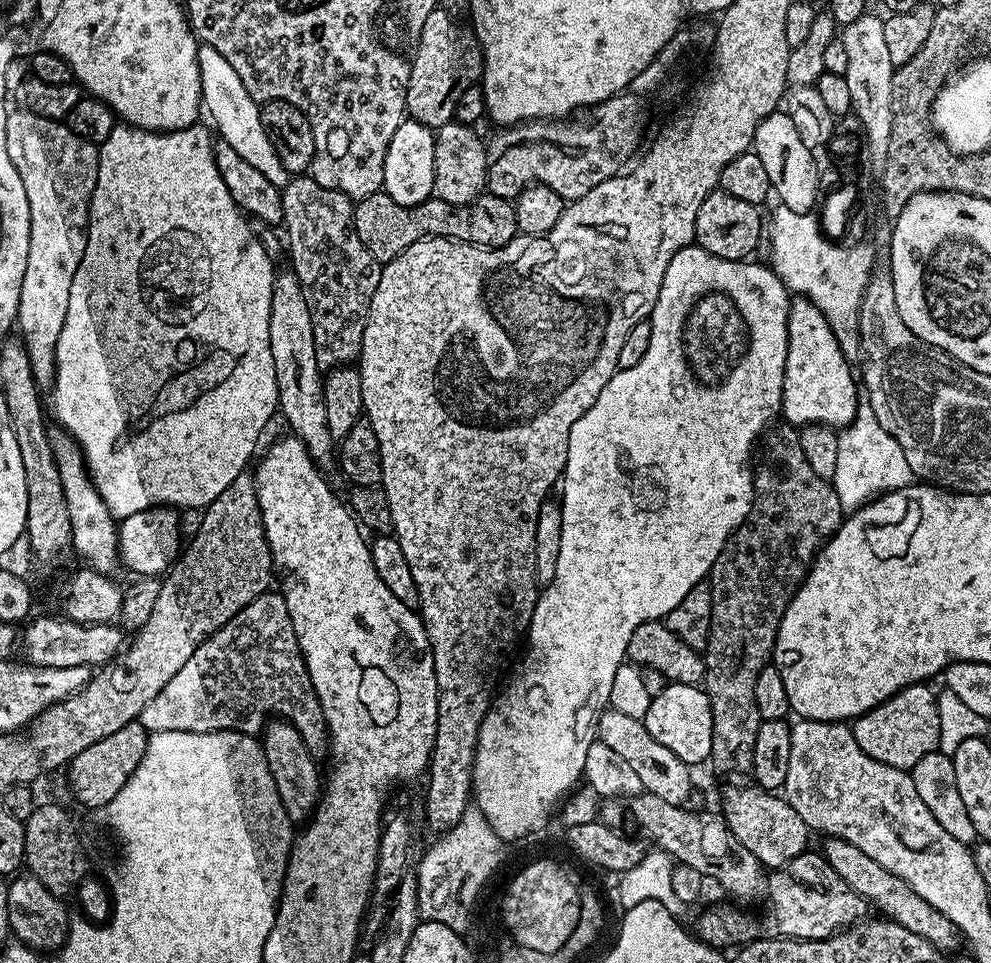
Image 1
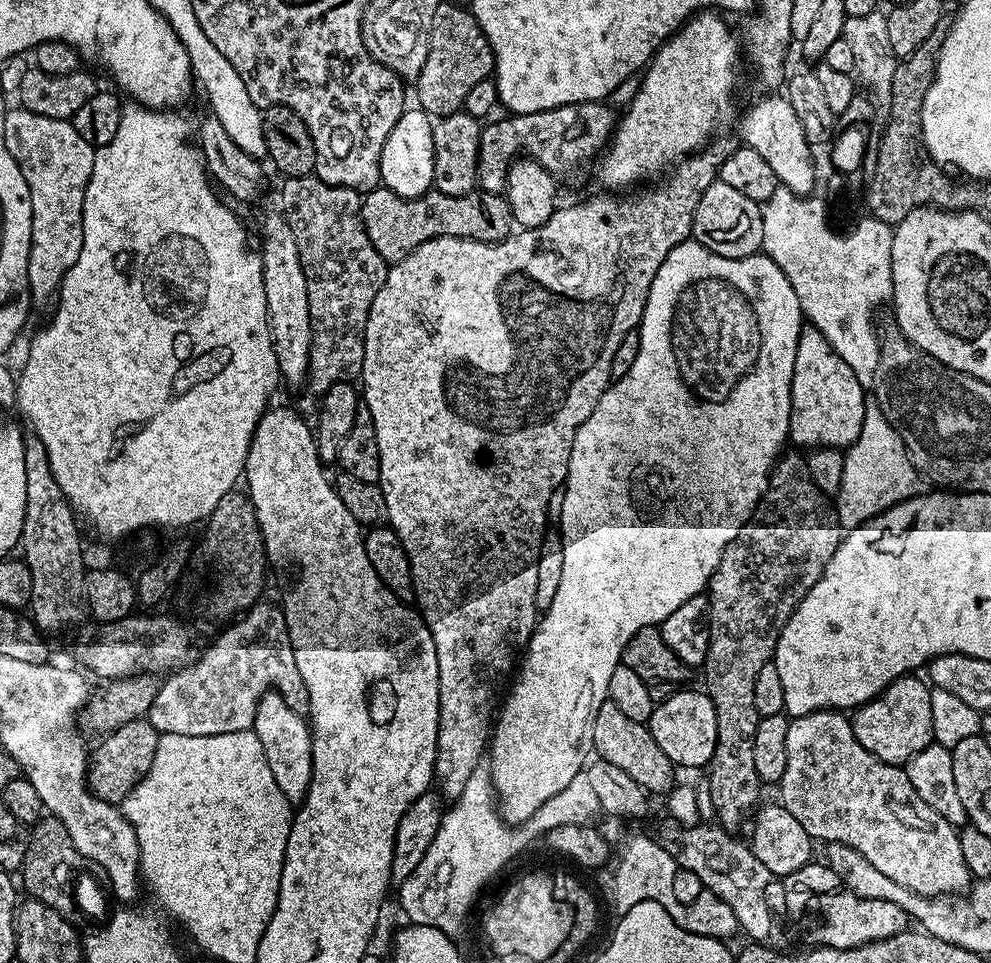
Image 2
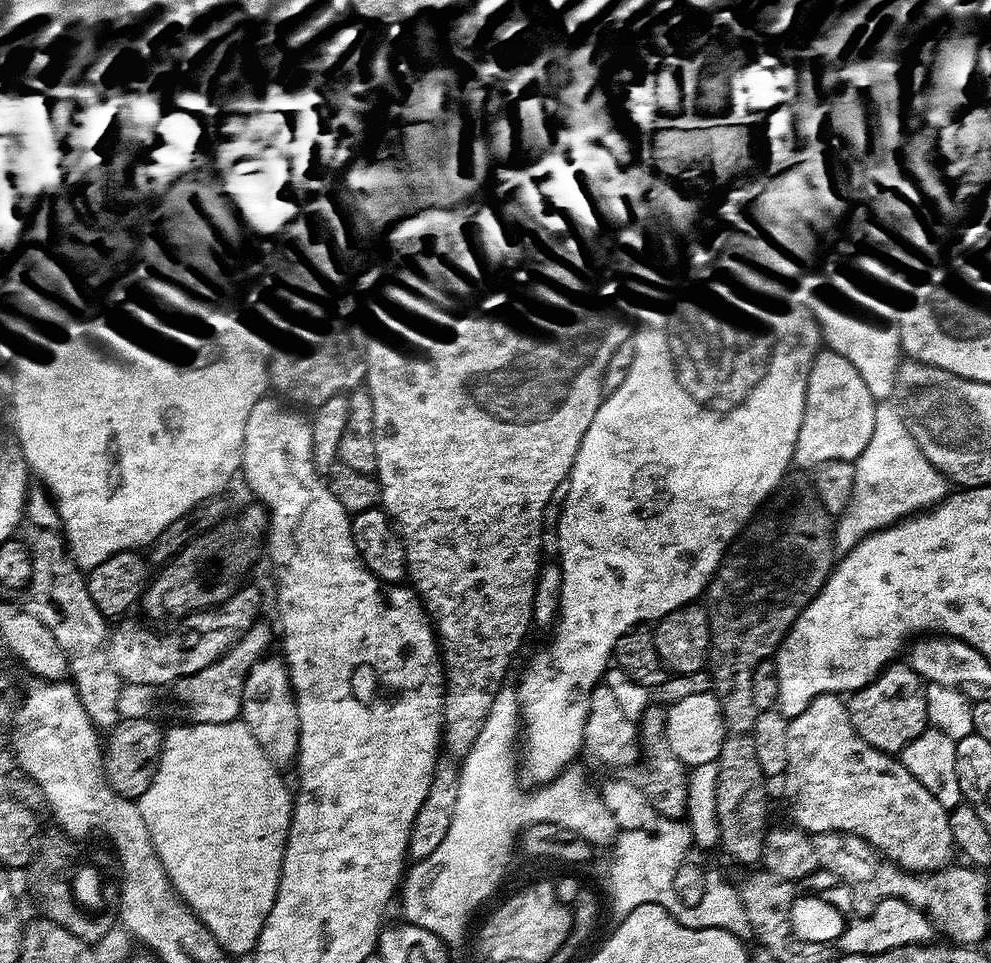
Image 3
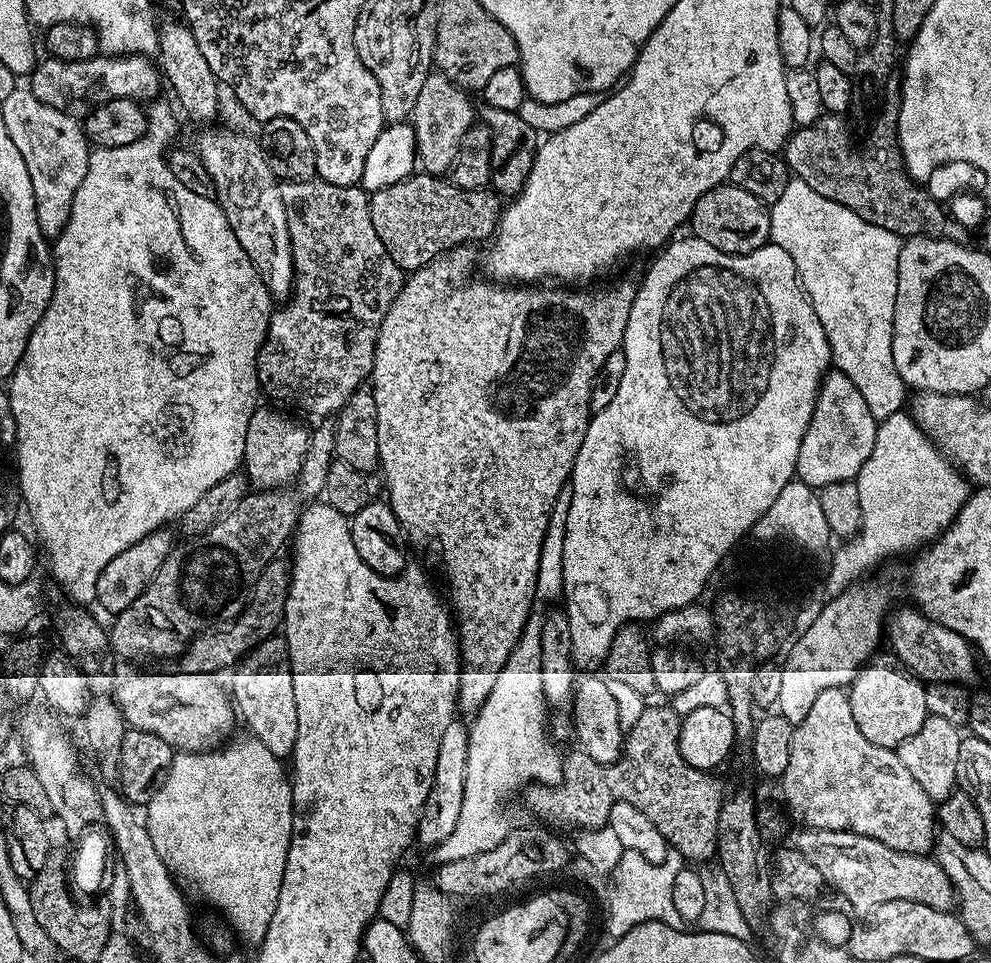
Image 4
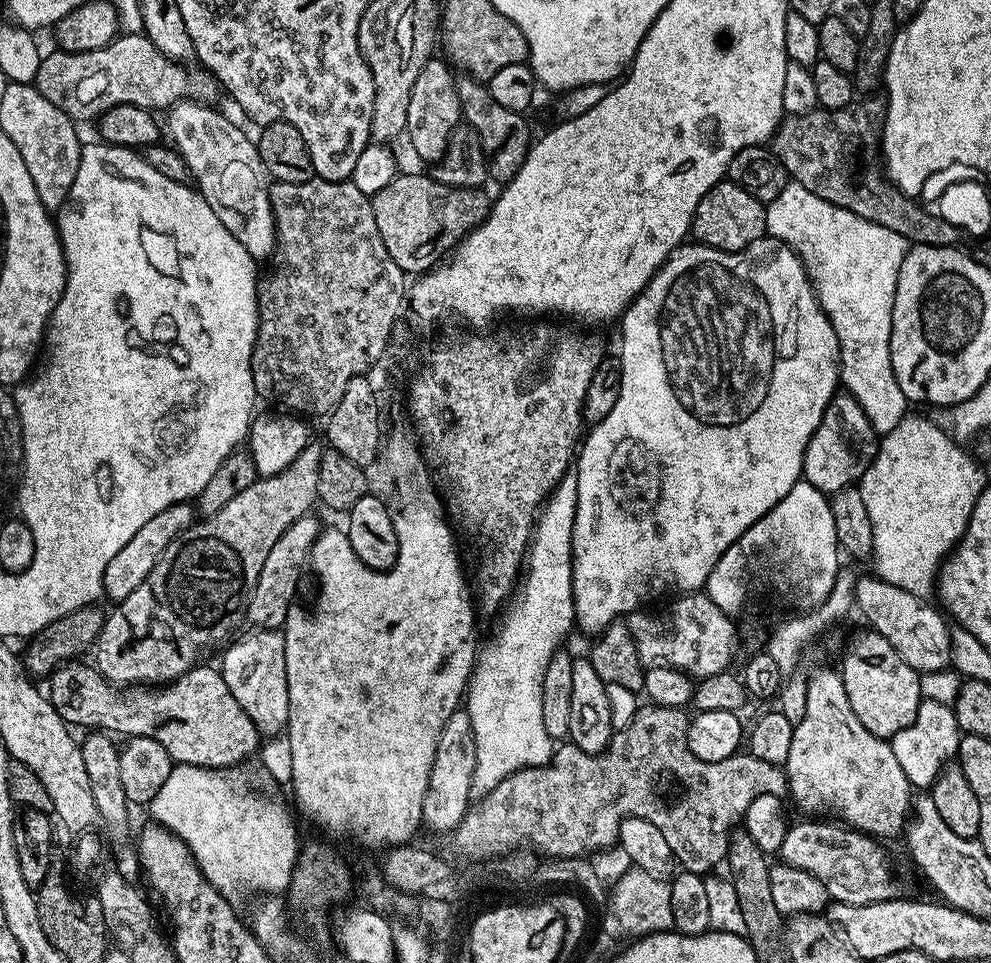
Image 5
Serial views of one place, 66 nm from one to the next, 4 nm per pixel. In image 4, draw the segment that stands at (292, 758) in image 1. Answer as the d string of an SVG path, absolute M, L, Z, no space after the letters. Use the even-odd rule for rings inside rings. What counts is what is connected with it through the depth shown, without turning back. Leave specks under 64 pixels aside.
M273 634L263 640L236 665L231 676L230 695L239 719L248 723L247 731L262 742L270 754L291 757L298 738L298 706L294 706L292 664L288 661L288 643L283 635Z

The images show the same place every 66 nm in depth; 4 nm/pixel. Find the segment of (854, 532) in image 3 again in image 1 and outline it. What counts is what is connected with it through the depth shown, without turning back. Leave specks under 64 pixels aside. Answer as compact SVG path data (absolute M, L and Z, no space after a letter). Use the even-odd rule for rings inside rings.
M860 394L853 420L838 435L838 470L834 470L831 478L838 502L842 502L845 513L851 514L868 501L896 488L904 488L913 480L910 462L906 462L906 454L902 454L902 446L898 446L882 422L878 422L867 395Z

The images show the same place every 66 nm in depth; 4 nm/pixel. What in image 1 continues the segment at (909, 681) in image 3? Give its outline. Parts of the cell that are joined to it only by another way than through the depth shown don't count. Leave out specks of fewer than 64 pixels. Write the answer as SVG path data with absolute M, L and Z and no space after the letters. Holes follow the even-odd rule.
M927 683L911 684L882 702L874 710L857 716L851 725L854 738L870 758L886 766L911 770L926 754L940 746L937 693L928 689Z

